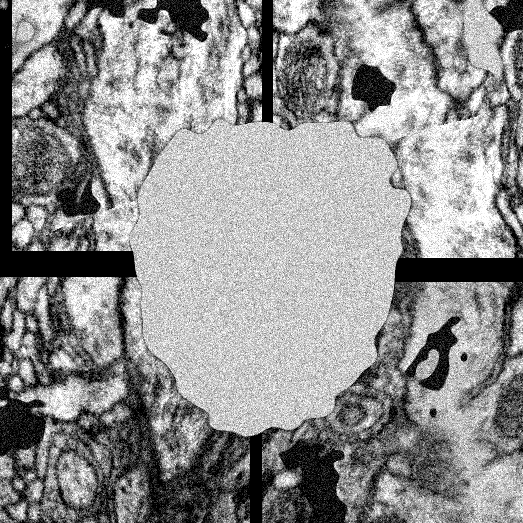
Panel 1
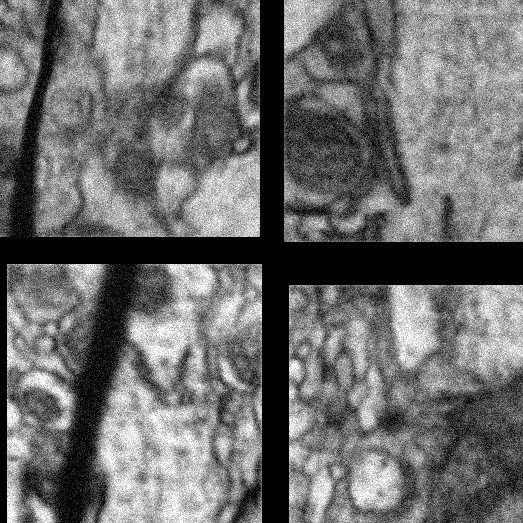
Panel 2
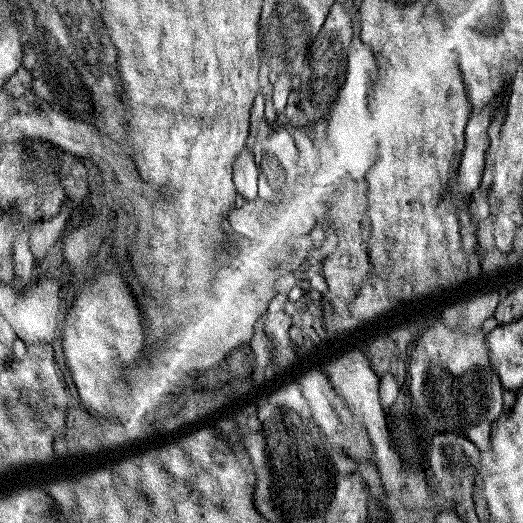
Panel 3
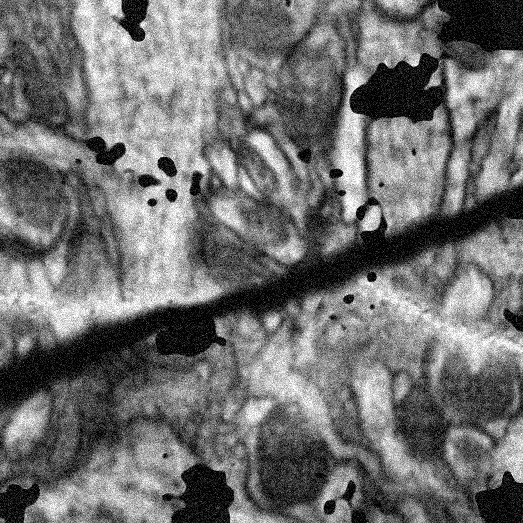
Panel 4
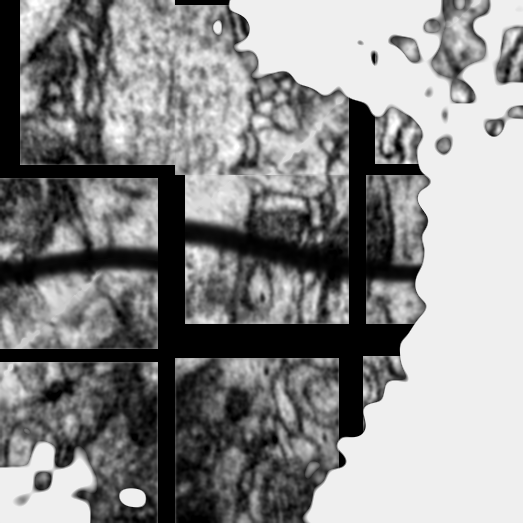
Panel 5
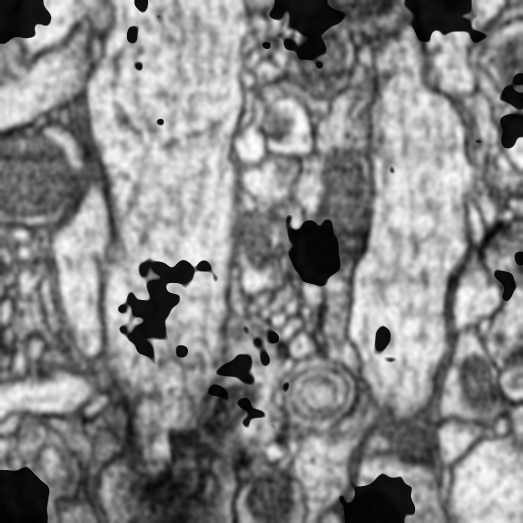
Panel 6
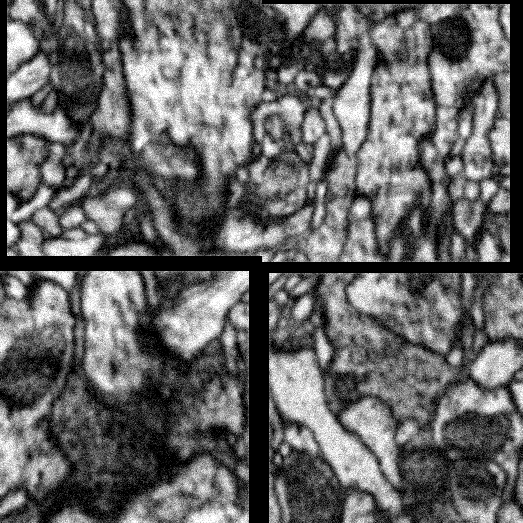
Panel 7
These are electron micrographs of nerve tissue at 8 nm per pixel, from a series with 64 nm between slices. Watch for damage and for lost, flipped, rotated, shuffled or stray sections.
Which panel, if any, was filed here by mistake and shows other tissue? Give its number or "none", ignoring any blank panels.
none

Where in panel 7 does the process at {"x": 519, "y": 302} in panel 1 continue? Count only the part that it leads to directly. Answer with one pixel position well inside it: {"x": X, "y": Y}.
{"x": 501, "y": 358}

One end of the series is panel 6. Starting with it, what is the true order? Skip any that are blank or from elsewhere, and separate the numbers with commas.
6, 1, 5, 2, 4, 3, 7

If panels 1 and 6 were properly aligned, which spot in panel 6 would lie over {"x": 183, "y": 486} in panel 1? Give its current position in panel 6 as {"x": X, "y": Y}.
{"x": 176, "y": 437}

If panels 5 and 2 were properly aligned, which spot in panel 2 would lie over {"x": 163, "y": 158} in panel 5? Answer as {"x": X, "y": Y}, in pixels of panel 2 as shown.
{"x": 447, "y": 130}

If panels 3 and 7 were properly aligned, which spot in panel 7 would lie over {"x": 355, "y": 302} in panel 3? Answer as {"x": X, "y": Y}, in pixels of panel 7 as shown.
{"x": 354, "y": 285}

